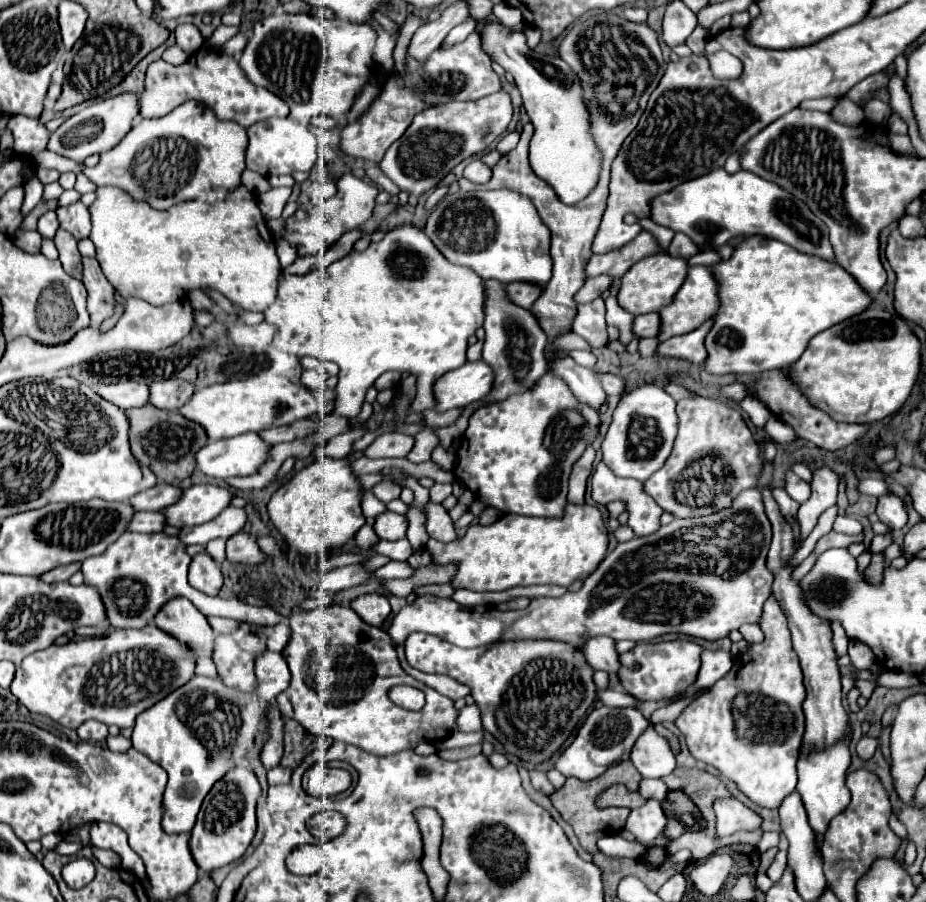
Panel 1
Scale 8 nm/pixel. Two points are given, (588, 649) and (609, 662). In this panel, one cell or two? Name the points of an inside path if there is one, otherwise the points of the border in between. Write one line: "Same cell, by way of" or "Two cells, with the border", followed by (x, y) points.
Same cell, by way of (610, 659)

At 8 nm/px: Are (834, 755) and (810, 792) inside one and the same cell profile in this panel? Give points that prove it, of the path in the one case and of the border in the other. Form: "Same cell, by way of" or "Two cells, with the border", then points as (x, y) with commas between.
Same cell, by way of (820, 774)

